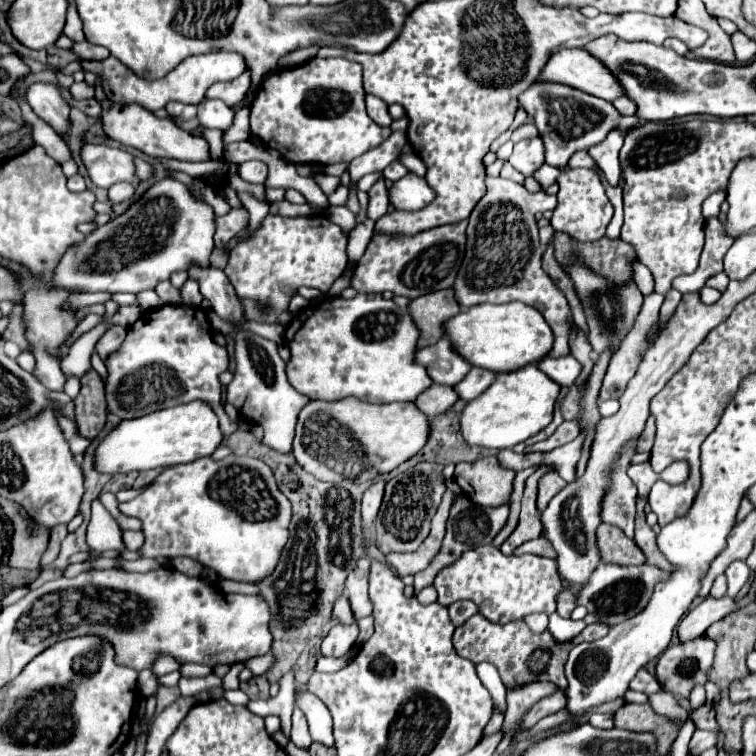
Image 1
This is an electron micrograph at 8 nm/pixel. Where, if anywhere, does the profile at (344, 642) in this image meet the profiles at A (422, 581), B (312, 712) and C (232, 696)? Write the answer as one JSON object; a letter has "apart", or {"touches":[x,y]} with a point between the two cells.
{"A":"apart","B":"apart","C":"apart"}

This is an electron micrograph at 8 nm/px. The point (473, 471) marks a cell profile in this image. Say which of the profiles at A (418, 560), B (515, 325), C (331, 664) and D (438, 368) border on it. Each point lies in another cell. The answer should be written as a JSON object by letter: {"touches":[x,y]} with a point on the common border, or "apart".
{"A":{"touches":[459,485]},"B":"apart","C":"apart","D":"apart"}

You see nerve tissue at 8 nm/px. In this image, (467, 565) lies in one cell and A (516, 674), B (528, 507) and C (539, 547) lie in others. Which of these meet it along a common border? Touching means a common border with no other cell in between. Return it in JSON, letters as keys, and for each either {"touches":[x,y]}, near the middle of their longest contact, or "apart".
{"A":{"touches":[498,623]},"B":{"touches":[505,553]},"C":{"touches":[535,555]}}

